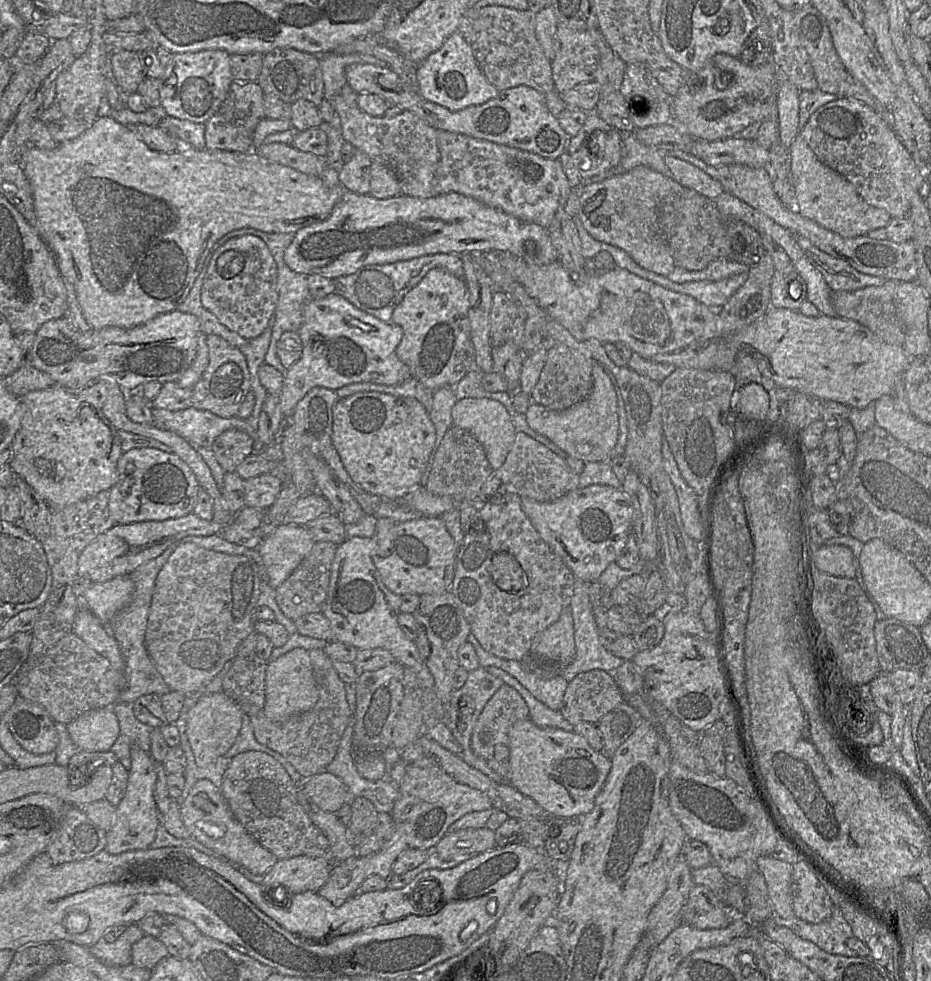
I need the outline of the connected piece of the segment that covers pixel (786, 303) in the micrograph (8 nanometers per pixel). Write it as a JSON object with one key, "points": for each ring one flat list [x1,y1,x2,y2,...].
{"points":[[794,266,775,270,771,282,773,307,799,310,807,299,807,285]]}

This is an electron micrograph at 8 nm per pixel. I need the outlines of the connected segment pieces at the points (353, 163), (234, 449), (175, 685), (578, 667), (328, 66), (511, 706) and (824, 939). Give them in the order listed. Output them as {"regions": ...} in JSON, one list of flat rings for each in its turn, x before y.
{"regions":[[[356,149,350,161,338,172,342,187,352,193,369,194,372,163,372,159,366,153]],[[229,429,215,439,211,450,225,473,235,472,237,466,254,451,254,440,243,431]],[[191,542,180,543,171,553,166,563,159,571,154,585,151,605,145,631,145,646,155,668,171,691,182,692,187,695,193,693,211,681,224,667,227,661,237,655,237,647,254,630,253,611,260,594,260,576,257,563,246,555,232,555,200,547]],[[577,578,574,581,574,590,569,607,573,618,575,656,569,665,560,668,560,675,567,682,571,681,580,673,594,669,603,670,614,678,617,668,620,667,624,661,607,651,600,641,598,635,599,629,597,628,589,600,589,588,591,583,592,582,583,581]],[[329,52,319,56,324,83,324,98,332,100,341,94,342,87,347,83,345,70,351,64,372,64,387,67,387,63,372,55,351,53,339,54]],[[504,684,487,702,473,727,470,740,473,752,483,758,503,782,510,783,509,731,515,722,526,719,529,719,526,702,514,688]],[[834,906,830,917,816,924,805,922,795,915,788,918,773,915,773,920,780,926,788,927,799,937,813,942,829,954,857,956,856,952,846,945,847,939,852,937,853,933,838,907]]]}

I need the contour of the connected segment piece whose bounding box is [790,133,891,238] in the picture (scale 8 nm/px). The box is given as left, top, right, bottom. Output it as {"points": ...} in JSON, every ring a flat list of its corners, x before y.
{"points":[[799,133,791,143,790,159,791,183,797,200,797,211,803,217,848,238,867,235,869,231,885,228,889,224,889,213,869,205,851,182,817,158]]}

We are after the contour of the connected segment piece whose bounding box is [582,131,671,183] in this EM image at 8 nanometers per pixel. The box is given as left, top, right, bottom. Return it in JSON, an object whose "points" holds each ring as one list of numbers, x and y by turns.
{"points":[[619,131,619,134,623,143,623,156,618,165,589,179,583,179,583,182,601,182,610,177,626,173,637,166,651,168,671,178,671,172,664,162,665,150,657,150,640,143,635,136,635,131]]}

